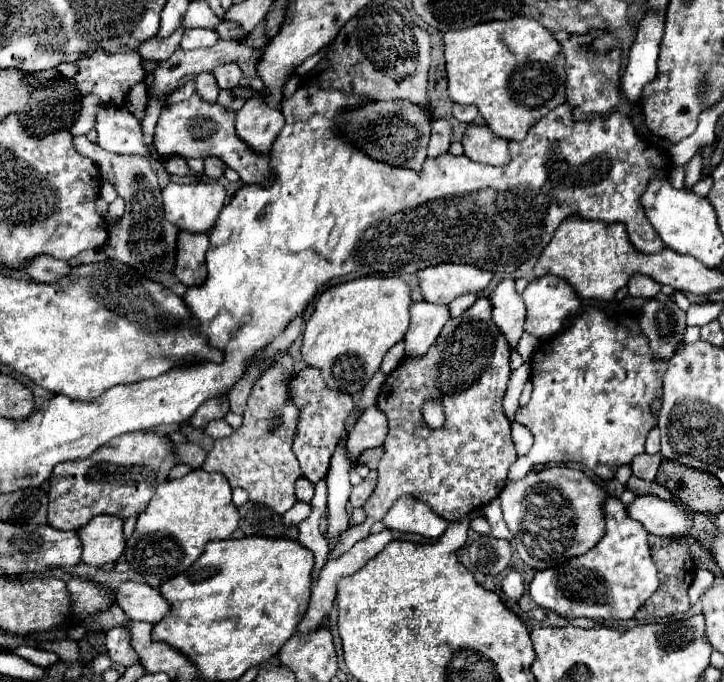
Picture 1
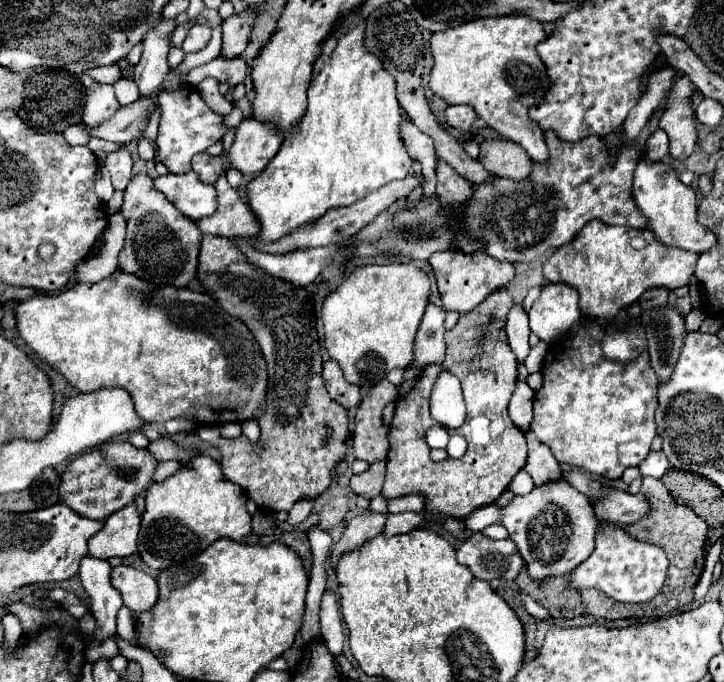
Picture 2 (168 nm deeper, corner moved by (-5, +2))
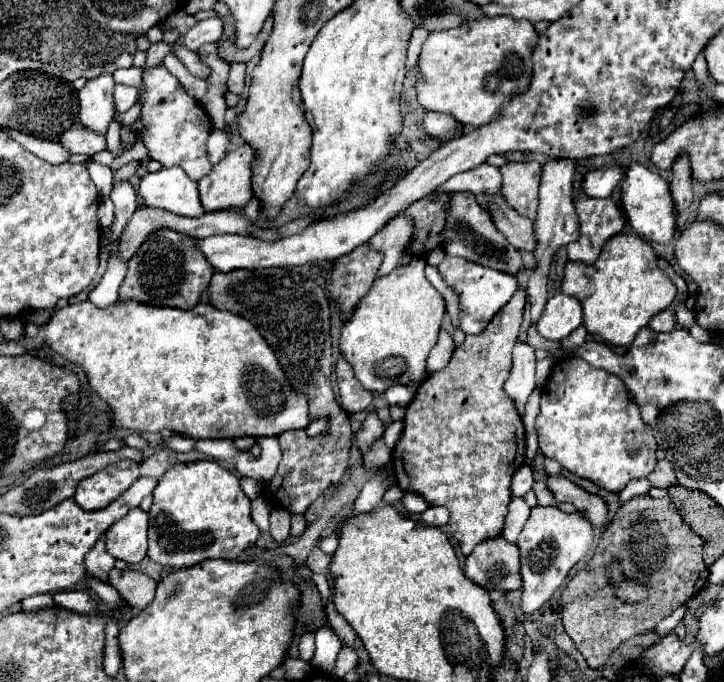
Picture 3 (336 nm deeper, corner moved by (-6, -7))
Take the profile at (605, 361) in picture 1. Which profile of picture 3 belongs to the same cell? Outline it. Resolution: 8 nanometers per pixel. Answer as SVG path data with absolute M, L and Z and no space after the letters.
M568 358L554 366L548 384L542 390L540 414L536 418L540 452L552 456L562 464L562 468L572 474L586 478L608 492L620 492L626 482L634 478L646 478L656 466L656 440L652 428L642 422L640 408L628 398L624 384L614 374L594 368L580 358Z

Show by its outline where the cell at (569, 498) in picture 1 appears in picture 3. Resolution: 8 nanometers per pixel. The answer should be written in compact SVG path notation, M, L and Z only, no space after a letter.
M532 508L532 514L518 536L520 548L520 574L522 574L522 600L520 608L526 614L540 610L552 594L562 586L564 578L580 560L584 560L592 544L592 524L582 514L564 514L560 508Z

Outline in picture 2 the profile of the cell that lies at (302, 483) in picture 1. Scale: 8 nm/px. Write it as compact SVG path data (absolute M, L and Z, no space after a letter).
M299 499L295 505L293 505L293 509L289 511L289 523L291 525L297 525L297 523L301 523L311 511L313 511L313 505L315 505L315 501L311 501L311 499Z

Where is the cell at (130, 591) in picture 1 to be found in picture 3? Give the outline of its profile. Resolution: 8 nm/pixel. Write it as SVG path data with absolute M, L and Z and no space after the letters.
M112 568L108 582L120 592L120 596L136 610L144 610L152 598L154 598L154 590L156 590L156 580L152 580L148 574L144 572L136 572L136 570L118 570Z

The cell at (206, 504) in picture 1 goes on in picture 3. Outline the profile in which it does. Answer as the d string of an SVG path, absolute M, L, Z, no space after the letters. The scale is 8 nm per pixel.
M216 460L198 462L176 462L172 464L154 490L154 504L150 508L150 530L148 530L148 558L168 568L186 568L208 558L236 560L244 550L256 544L260 534L258 526L250 518L250 500L240 488L240 478L220 466Z

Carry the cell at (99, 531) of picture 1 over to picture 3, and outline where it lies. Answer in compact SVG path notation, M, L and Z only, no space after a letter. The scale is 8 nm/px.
M132 508L108 528L108 552L128 564L140 562L148 550L148 512Z

